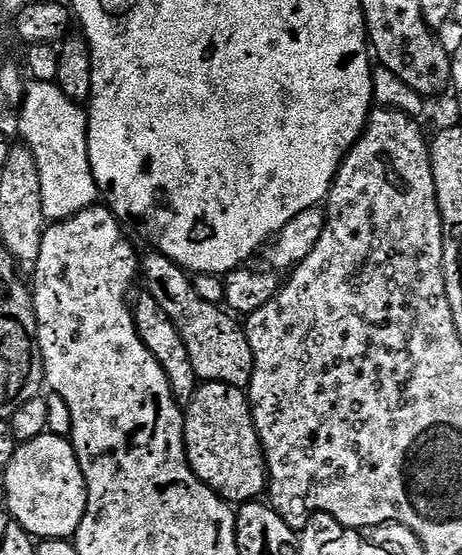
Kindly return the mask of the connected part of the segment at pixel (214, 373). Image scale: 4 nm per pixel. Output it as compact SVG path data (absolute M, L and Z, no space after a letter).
M203 296L191 305L188 301L177 301L177 318L174 320L176 329L187 340L189 357L192 360L194 371L201 382L220 381L239 387L247 386L252 380L252 348L248 337L239 324L235 325L224 313L216 313L216 309Z

